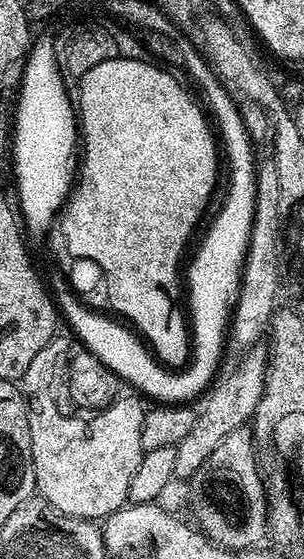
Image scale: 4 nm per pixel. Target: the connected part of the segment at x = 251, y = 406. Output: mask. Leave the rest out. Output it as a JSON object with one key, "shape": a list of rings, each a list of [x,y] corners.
{"shape":[[[254,345],[244,353],[246,353],[245,360],[226,377],[225,383],[219,384],[218,382],[208,392],[210,395],[209,400],[205,403],[205,411],[203,409],[197,411],[197,424],[191,429],[191,433],[187,433],[187,437],[183,437],[183,441],[177,443],[175,476],[178,480],[192,480],[194,473],[203,465],[203,461],[207,461],[207,457],[215,453],[215,448],[230,433],[235,433],[235,429],[246,426],[252,420],[265,388],[267,351],[264,346]]]}

